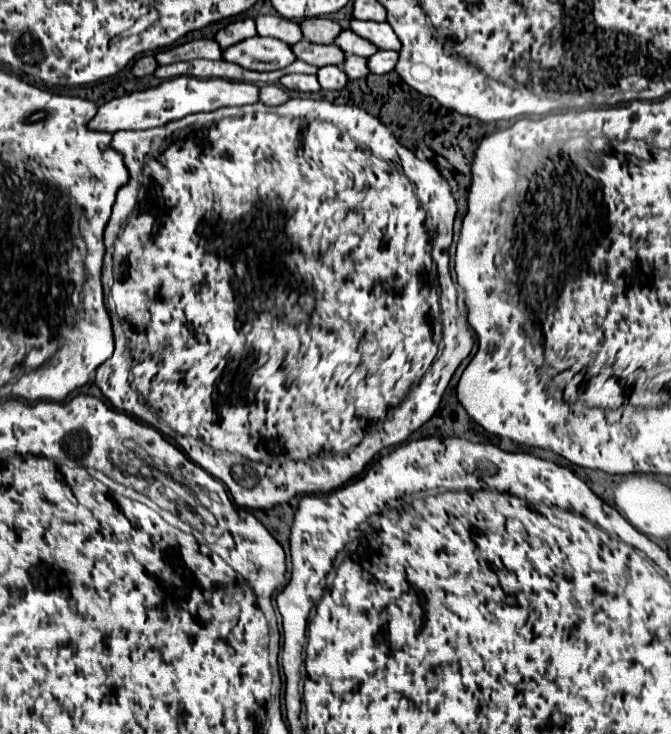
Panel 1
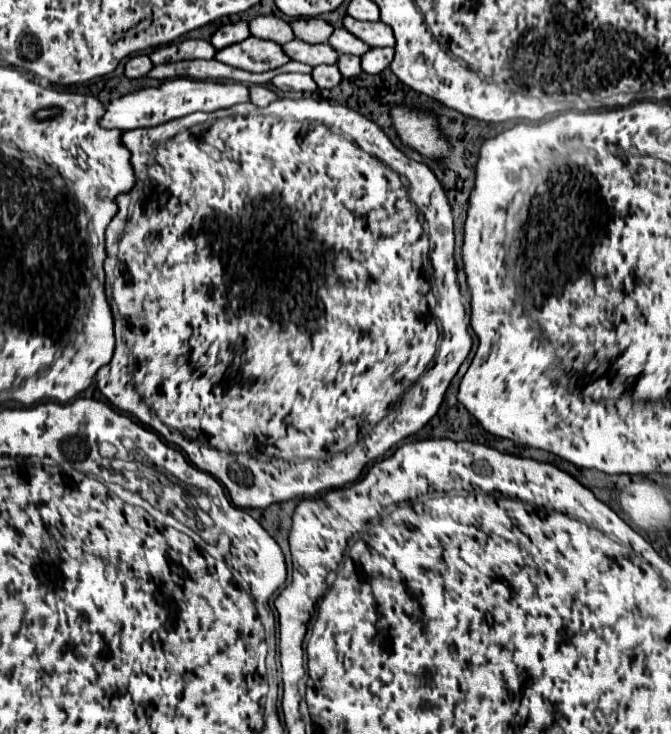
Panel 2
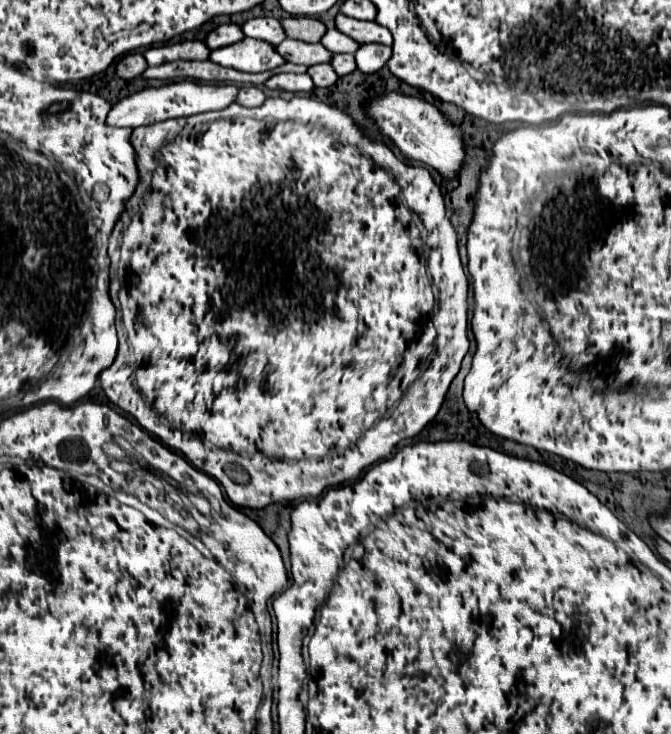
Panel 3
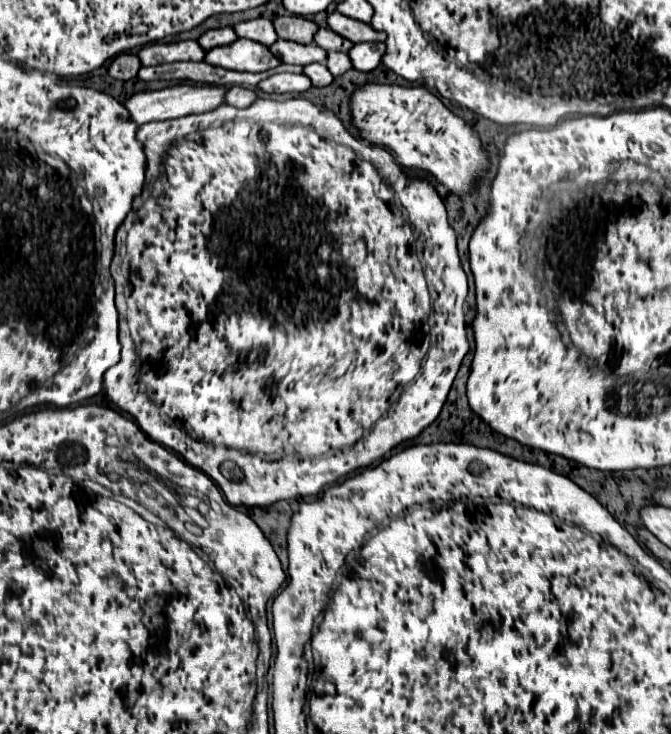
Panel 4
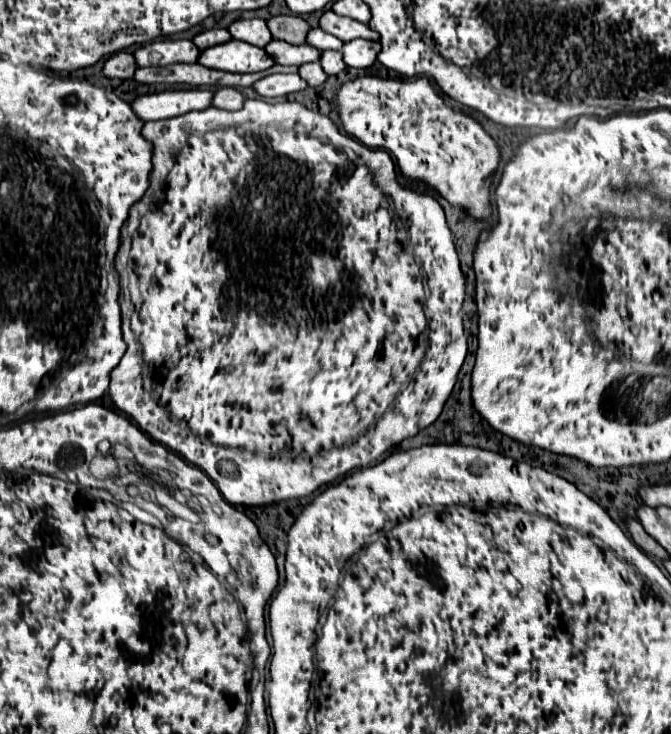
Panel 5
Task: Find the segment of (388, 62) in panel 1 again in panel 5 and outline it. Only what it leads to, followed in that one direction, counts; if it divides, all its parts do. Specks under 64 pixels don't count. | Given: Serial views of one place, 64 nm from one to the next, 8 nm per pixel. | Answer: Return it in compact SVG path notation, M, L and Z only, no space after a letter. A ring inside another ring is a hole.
M352 40L342 46L342 60L350 68L368 68L376 62L378 52L380 52L380 42Z

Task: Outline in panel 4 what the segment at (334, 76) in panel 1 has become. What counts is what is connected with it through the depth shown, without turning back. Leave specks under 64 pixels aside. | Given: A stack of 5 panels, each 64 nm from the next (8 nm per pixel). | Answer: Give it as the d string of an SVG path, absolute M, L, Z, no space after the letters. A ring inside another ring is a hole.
M308 64L308 66L304 66L302 74L306 74L310 78L312 86L328 86L334 80L334 76L328 72L328 68L324 64Z

